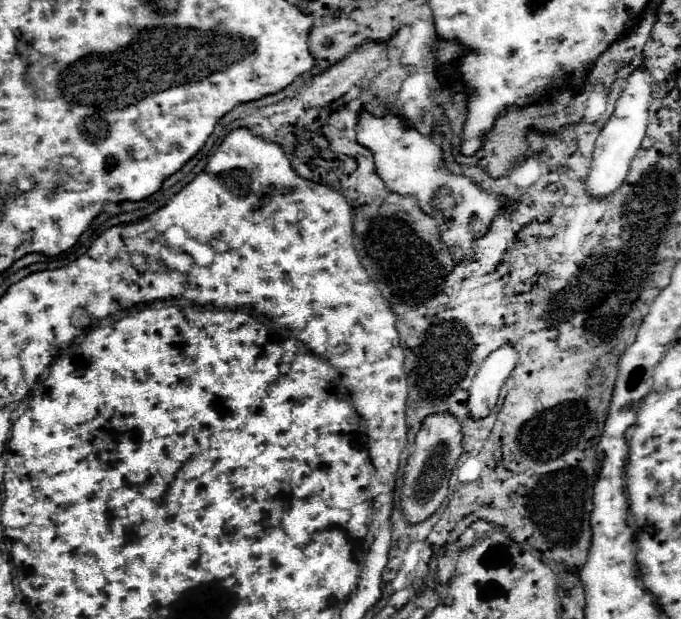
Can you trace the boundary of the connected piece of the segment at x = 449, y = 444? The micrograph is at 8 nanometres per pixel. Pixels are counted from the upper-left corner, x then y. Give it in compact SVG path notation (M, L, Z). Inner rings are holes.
M434 414L428 416L416 434L416 450L410 454L406 468L404 468L404 486L400 494L402 514L408 524L420 524L430 518L448 494L450 474L456 466L458 456L462 454L462 434L460 424L450 414Z

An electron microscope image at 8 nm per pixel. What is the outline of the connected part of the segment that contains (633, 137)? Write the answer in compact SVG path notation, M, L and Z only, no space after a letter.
M636 70L634 74L628 76L626 88L622 90L616 110L596 140L596 150L592 156L592 170L586 178L586 192L592 198L596 198L596 200L608 198L624 184L626 174L630 170L630 162L636 156L636 152L640 150L642 138L646 136L650 98L652 98L650 96L650 76L644 70Z

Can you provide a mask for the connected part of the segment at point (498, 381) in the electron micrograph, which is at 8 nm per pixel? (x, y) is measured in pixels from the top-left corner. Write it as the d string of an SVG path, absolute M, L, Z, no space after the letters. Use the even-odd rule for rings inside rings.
M502 346L482 362L470 386L470 396L466 402L470 418L480 420L494 410L498 402L498 392L504 380L510 376L514 364L516 364L516 350L512 346Z

